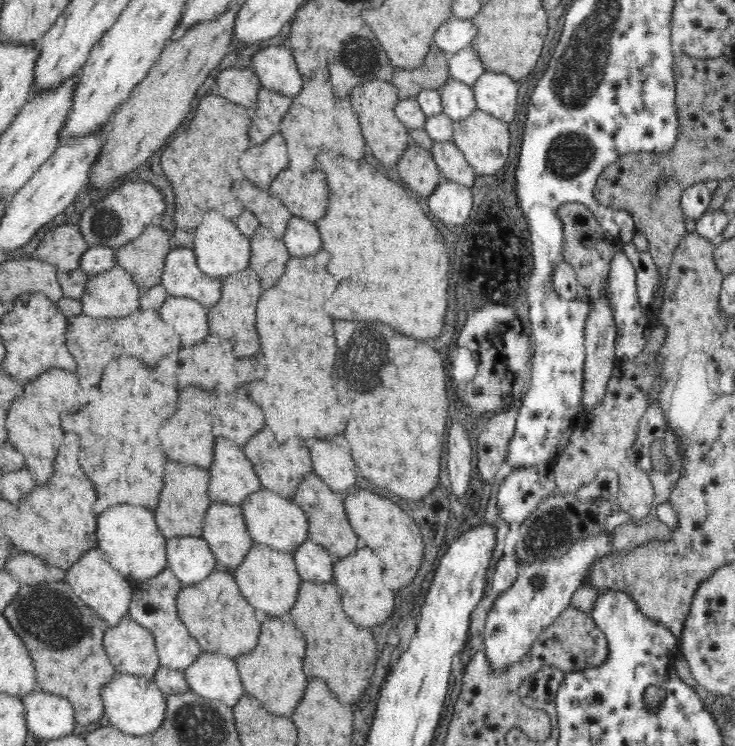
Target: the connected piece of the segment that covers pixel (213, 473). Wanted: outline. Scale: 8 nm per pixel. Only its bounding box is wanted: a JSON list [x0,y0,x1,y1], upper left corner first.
[208,438,264,505]

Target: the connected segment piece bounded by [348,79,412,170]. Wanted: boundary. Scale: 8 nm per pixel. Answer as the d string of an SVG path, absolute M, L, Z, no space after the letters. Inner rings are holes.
M373 79L371 82L354 87L348 97L354 112L357 114L361 133L364 135L366 146L368 146L368 152L372 154L373 158L377 158L382 170L386 167L395 167L401 152L412 143L409 130L394 113L396 102L400 99L398 88L384 80Z

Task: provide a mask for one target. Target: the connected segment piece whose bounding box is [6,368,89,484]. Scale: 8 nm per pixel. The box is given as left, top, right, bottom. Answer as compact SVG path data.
M50 368L42 372L38 378L23 383L22 396L14 398L6 418L8 430L7 441L26 458L26 466L34 480L48 482L48 474L52 474L52 462L56 458L60 444L63 444L64 432L60 426L60 415L68 414L68 410L78 410L89 395L77 394L78 379L74 373L60 368Z

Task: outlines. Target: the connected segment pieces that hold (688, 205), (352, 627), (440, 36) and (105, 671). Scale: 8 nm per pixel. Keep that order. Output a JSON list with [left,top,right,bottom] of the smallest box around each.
[[680,180,719,225],[286,580,380,703],[433,16,476,55],[3,579,116,729]]

